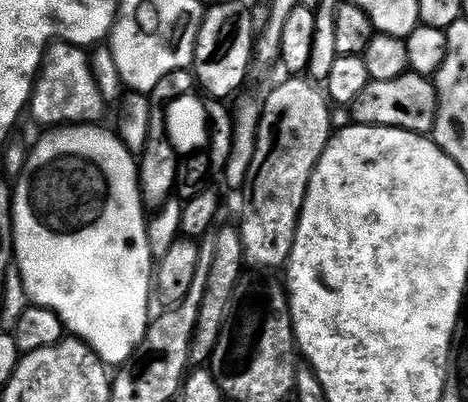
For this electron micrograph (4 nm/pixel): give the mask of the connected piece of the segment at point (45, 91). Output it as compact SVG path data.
M52 42L43 54L43 64L31 88L29 115L44 123L47 129L60 125L95 125L102 120L99 118L103 115L103 106L105 100L101 89L97 89L88 52L72 43Z

